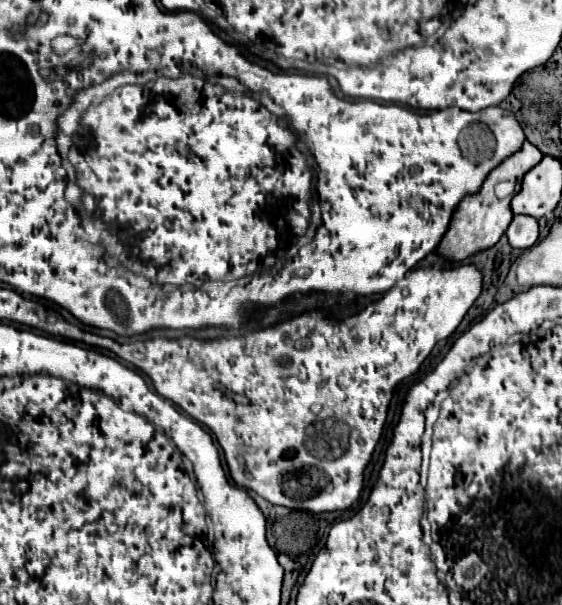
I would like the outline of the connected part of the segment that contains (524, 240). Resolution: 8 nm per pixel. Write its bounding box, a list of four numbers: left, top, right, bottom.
[506,215,538,249]

